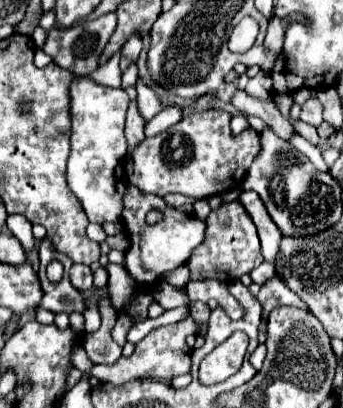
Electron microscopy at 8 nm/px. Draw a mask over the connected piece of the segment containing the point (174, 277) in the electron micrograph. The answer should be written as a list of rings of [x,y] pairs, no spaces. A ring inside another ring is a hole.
[[[183,265],[183,267],[179,267],[177,271],[167,273],[167,277],[163,277],[163,279],[167,279],[167,283],[171,283],[171,285],[185,287],[185,285],[189,283],[189,269]]]

